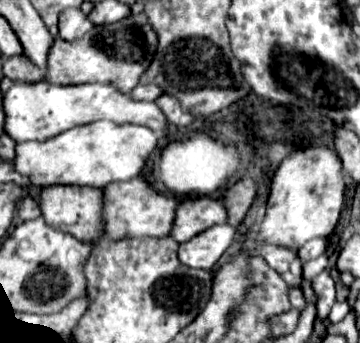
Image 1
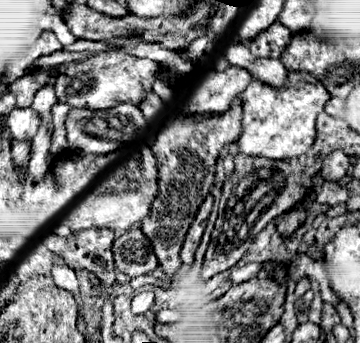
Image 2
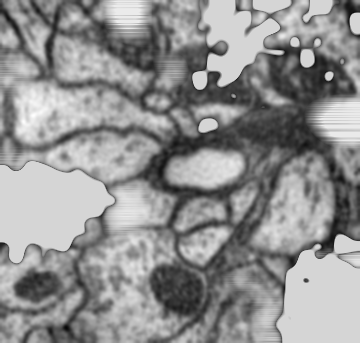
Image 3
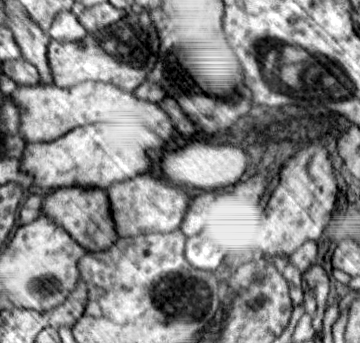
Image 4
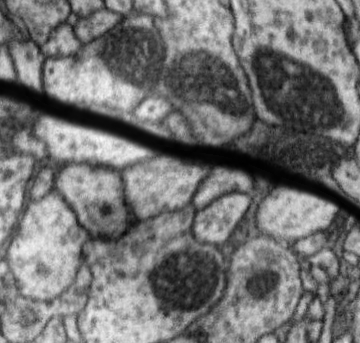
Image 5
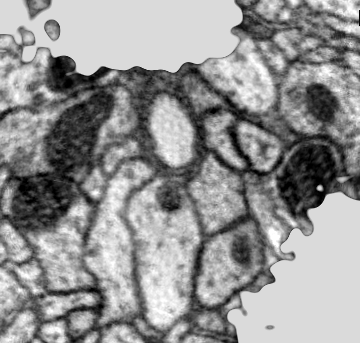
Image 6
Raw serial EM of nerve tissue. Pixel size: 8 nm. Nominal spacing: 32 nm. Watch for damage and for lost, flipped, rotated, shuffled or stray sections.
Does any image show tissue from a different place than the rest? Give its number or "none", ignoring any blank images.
2

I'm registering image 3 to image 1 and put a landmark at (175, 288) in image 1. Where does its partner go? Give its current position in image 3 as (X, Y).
(175, 283)

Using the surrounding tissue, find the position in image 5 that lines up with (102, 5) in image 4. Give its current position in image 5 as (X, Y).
(99, 10)

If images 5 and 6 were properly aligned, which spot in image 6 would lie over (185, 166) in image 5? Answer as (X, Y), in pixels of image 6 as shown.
(204, 177)

